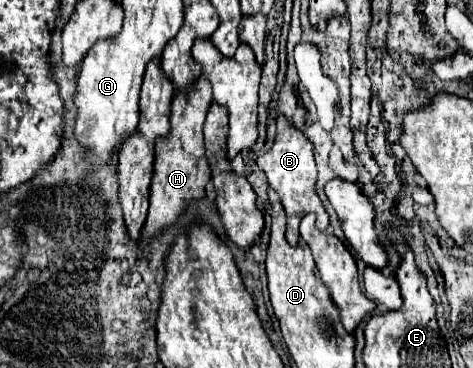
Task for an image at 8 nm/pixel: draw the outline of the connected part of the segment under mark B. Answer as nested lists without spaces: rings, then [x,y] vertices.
[[[278,116],[276,120],[278,124],[278,132],[276,132],[276,140],[274,146],[256,158],[256,164],[264,170],[270,186],[278,192],[280,202],[286,210],[288,216],[288,228],[286,228],[286,240],[290,246],[298,246],[300,242],[300,232],[298,232],[298,224],[302,220],[302,214],[306,212],[314,212],[316,214],[316,226],[320,230],[328,228],[328,214],[316,194],[316,164],[314,164],[314,152],[312,152],[312,142],[308,138],[304,138],[304,134],[300,130],[296,130],[294,126],[290,126],[290,122],[284,116]]]

